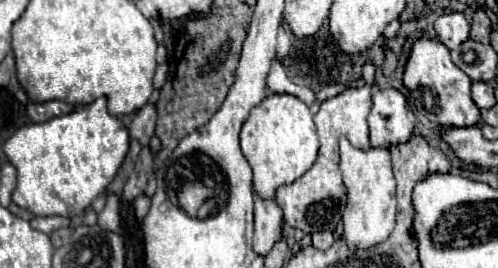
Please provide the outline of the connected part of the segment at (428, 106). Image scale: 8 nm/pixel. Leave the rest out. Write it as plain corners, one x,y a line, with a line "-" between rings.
418,38
412,44
410,58
404,68
404,86
414,100
418,112
440,126
474,126
480,120
480,110
470,98
472,80
450,60
450,50
438,38

